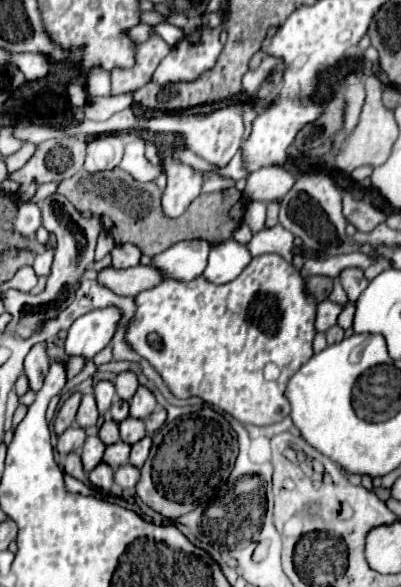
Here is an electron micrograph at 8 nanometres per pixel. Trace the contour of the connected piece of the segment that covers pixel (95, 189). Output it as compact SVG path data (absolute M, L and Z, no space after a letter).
M120 167L100 173L80 171L68 179L68 183L60 183L58 191L64 195L80 213L90 213L102 219L106 231L116 227L116 243L134 243L142 249L144 255L154 257L164 249L188 241L188 239L208 239L212 245L232 239L232 231L242 221L242 195L236 189L220 191L206 195L202 193L196 199L196 211L186 211L186 215L178 219L170 219L162 211L162 193L156 183L140 183Z

